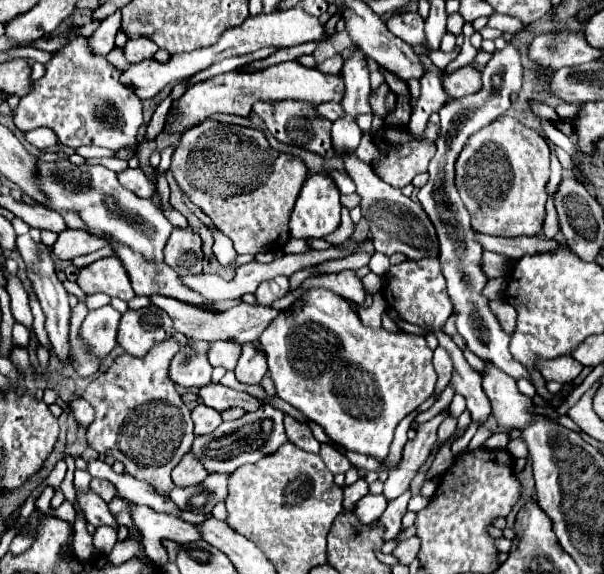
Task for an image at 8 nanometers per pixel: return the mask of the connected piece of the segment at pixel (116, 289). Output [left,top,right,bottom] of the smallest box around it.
[77,257,135,301]

